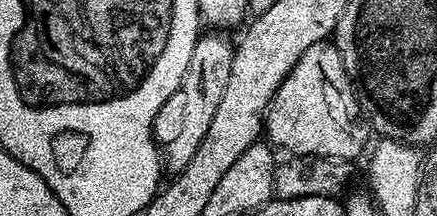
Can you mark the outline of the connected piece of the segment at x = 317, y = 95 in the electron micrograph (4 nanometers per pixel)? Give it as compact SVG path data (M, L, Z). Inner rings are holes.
M326 40L315 44L307 48L303 56L299 56L295 68L291 68L283 84L279 84L272 102L269 103L263 130L267 138L269 134L268 141L274 147L282 146L283 149L289 150L285 152L290 155L314 154L328 158L356 159L356 154L364 148L371 130L361 113L361 106L357 103L357 91L353 89L349 74L343 68L343 60L332 41Z

